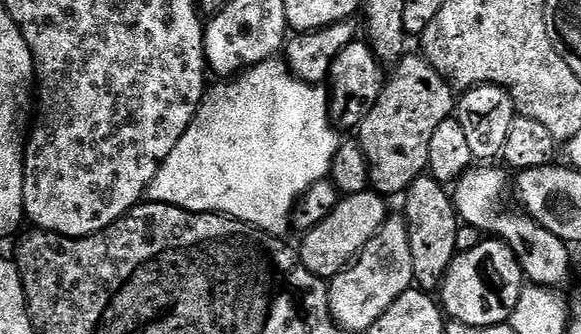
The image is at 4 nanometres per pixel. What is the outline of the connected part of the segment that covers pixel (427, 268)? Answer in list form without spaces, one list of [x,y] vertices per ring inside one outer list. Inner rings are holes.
[[[424,175],[406,190],[407,213],[405,220],[409,231],[409,243],[413,251],[414,284],[424,291],[435,291],[442,286],[443,277],[456,257],[455,236],[461,224],[453,204],[453,197],[434,177]]]

